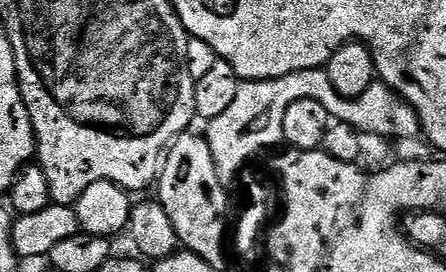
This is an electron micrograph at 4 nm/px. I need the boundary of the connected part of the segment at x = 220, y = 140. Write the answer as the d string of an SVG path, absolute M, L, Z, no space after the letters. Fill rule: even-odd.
M326 70L298 71L292 75L286 75L280 79L260 79L258 81L240 82L237 89L237 97L233 97L233 105L221 113L221 117L210 120L206 124L205 138L207 144L215 143L214 151L219 151L219 159L215 162L219 168L219 174L228 177L250 155L255 155L259 150L271 149L271 115L279 115L279 111L289 109L293 101L312 99L331 114L332 120L340 124L354 127L357 132L373 133L386 136L388 140L396 141L403 138L413 138L420 134L421 124L415 113L415 108L404 103L386 83L376 81L371 84L365 93L361 93L356 99L342 99L337 89L331 84L330 74ZM243 127L251 131L247 139L239 139L243 135Z

